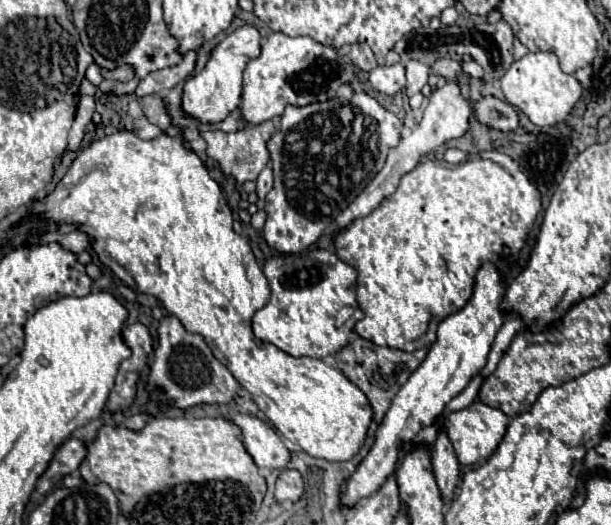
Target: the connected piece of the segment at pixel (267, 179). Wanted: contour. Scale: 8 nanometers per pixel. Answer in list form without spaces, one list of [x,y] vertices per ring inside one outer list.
[[[265,167],[261,173],[259,173],[259,177],[257,177],[257,195],[259,195],[259,199],[263,199],[269,191],[271,191],[271,187],[273,187],[273,175],[271,175],[271,169],[269,167]]]

